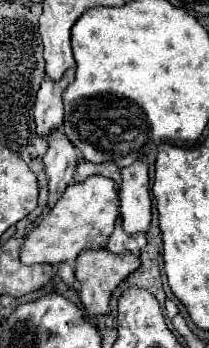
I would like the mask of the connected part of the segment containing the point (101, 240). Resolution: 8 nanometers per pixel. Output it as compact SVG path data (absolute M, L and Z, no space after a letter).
M89 176L83 182L71 184L57 200L51 212L35 226L21 248L23 264L61 264L75 262L83 250L101 250L107 246L107 238L113 234L119 218L119 190L105 176Z

